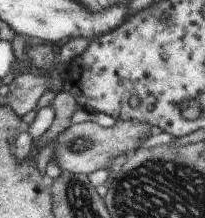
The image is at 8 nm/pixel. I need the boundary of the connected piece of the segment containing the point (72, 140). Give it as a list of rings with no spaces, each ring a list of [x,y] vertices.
[[[136,119],[132,121],[116,120],[112,127],[104,127],[93,121],[78,123],[78,125],[65,129],[54,139],[56,161],[63,171],[89,175],[98,169],[106,170],[110,161],[115,157],[122,155],[128,157],[138,150],[138,147],[144,147],[145,141],[157,132],[159,131],[152,125],[144,121],[136,121]]]

